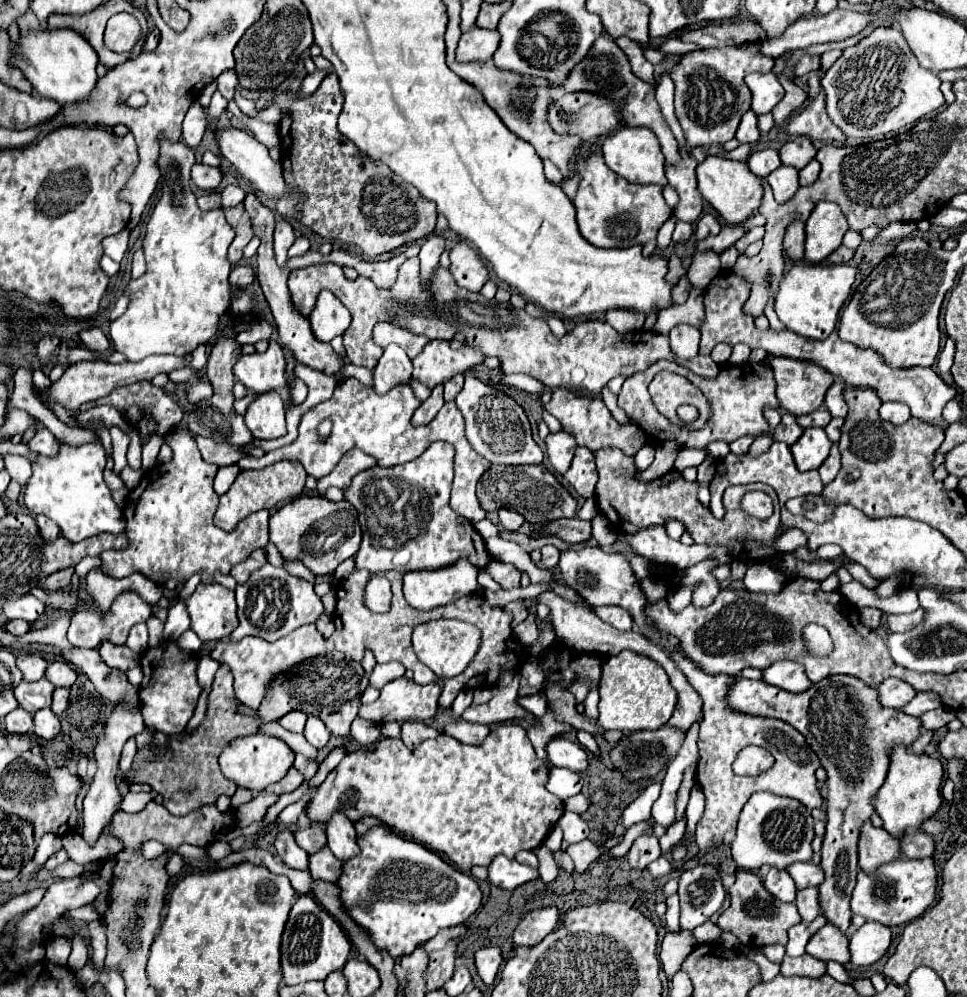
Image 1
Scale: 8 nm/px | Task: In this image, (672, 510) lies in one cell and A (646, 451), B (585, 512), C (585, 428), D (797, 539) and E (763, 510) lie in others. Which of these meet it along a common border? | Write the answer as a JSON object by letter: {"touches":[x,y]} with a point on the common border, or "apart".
{"A":{"touches":[635,464]},"B":{"touches":[596,503]},"C":{"touches":[616,448]},"D":{"touches":[772,543]},"E":{"touches":[755,516]}}

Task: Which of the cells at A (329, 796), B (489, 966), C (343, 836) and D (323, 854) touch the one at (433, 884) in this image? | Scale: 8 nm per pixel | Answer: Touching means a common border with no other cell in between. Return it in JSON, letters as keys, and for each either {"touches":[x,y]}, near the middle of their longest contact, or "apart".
{"A":{"touches":[425,845]},"B":"apart","C":{"touches":[357,852]},"D":{"touches":[340,872]}}

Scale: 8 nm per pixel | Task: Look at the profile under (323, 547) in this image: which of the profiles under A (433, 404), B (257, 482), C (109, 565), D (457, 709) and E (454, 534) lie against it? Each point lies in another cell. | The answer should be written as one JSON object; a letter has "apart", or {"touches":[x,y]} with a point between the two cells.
{"A":"apart","B":{"touches":[292,499]},"C":{"touches":[268,528]},"D":"apart","E":{"touches":[358,523]}}

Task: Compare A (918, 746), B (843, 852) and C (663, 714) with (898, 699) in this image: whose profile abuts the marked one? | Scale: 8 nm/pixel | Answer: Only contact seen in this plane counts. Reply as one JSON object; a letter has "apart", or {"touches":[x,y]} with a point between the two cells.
{"A":"apart","B":{"touches":[880,703]},"C":"apart"}

